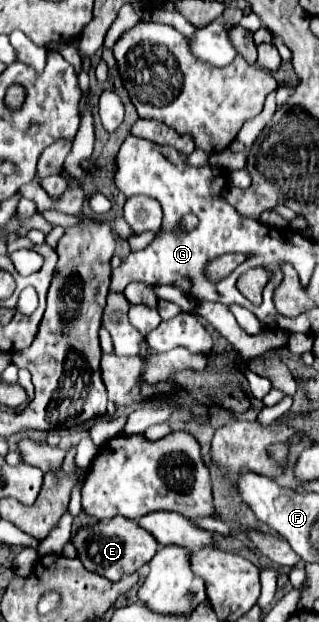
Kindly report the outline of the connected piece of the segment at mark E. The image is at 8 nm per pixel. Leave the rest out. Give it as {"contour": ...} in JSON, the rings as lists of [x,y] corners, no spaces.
{"contour":[[[116,516],[110,522],[100,522],[90,528],[82,528],[72,540],[78,548],[82,564],[88,570],[98,572],[100,576],[106,576],[108,580],[118,580],[122,574],[138,572],[158,552],[156,538],[148,534],[148,530],[144,530],[138,522],[128,520],[124,516]]]}

